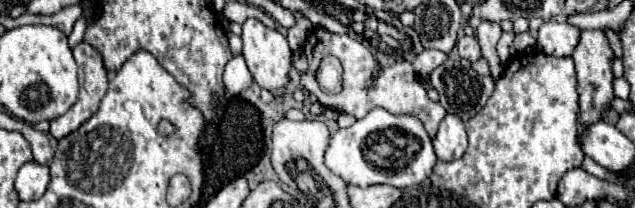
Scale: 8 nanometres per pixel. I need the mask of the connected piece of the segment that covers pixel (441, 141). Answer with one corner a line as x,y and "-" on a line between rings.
446,114
434,138
434,150
438,160
444,162
456,160
464,154
466,148
468,148
468,136
462,118
454,114

